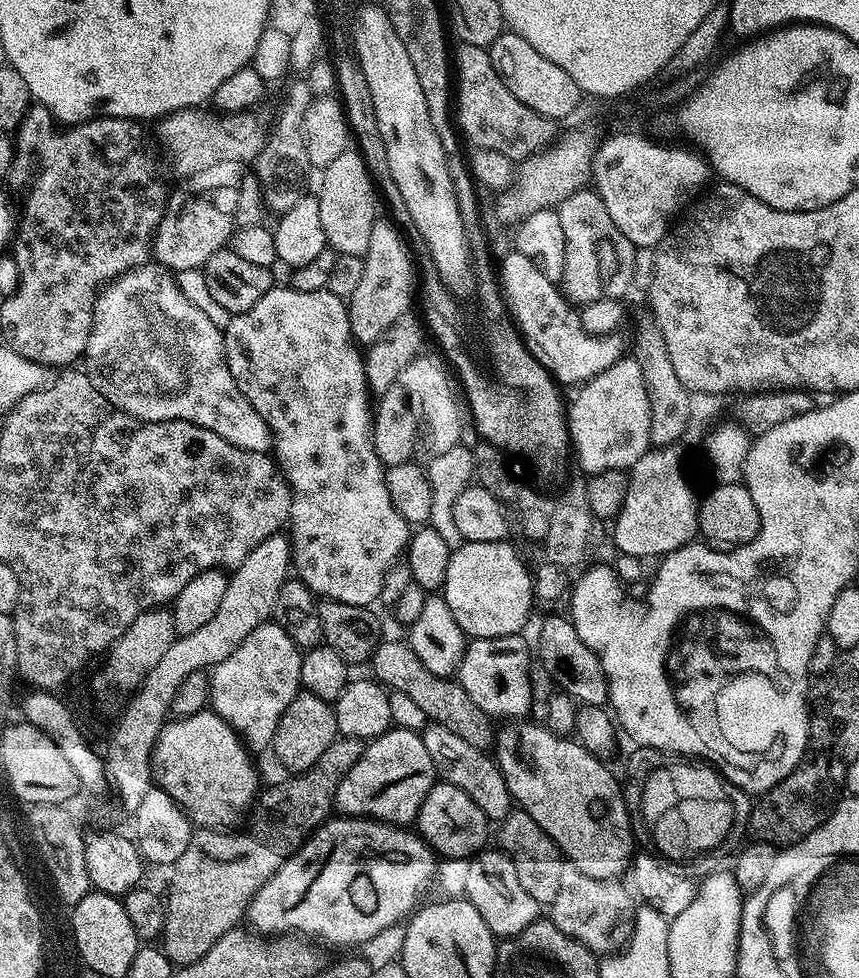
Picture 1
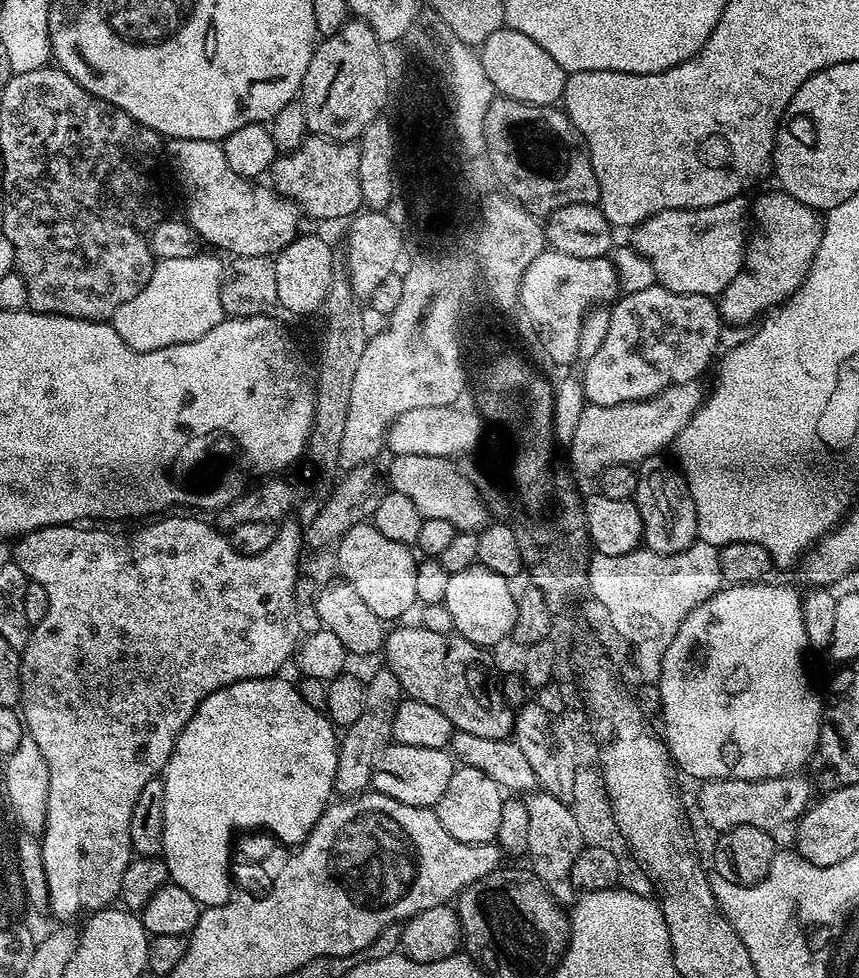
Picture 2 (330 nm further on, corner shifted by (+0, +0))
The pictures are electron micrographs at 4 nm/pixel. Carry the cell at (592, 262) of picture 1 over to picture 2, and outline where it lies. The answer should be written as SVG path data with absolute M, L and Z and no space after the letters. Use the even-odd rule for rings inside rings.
M743 195L709 208L667 208L646 218L631 229L635 255L641 257L654 270L656 284L671 292L699 294L719 297L724 287L743 269L746 251L746 231L744 223L750 220L750 204Z

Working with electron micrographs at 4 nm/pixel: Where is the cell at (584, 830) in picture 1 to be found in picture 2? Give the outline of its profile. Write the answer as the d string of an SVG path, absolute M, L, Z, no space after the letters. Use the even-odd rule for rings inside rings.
M423 626L415 627L391 629L382 649L382 656L388 659L386 666L400 681L407 699L421 700L426 706L442 710L453 729L478 734L478 738L509 739L513 735L514 712L503 691L488 689L484 663L489 663L489 653L459 634L443 636Z

